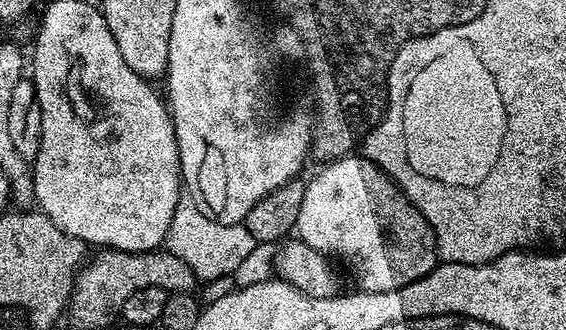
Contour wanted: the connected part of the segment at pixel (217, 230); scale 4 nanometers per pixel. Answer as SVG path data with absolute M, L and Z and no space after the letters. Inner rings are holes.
M183 191L179 194L177 211L173 211L173 223L169 223L166 252L177 255L184 263L189 263L196 282L219 281L222 277L230 278L237 271L237 266L246 259L257 244L253 235L249 235L246 224L226 225L209 219L193 203L190 193Z

